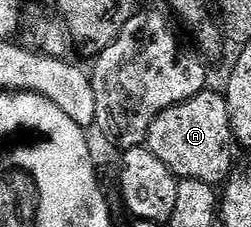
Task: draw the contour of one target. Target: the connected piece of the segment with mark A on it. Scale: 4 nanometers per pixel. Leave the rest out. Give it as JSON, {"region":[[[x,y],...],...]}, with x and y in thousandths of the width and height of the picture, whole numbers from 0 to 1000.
{"region":[[[821,396],[777,414],[777,432],[649,485],[594,559],[586,612],[590,652],[685,731],[689,771],[709,784],[869,802],[892,797],[932,753],[928,529],[912,511],[912,458],[876,401]]]}

